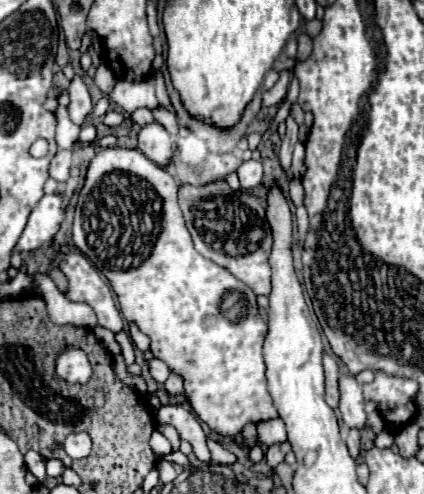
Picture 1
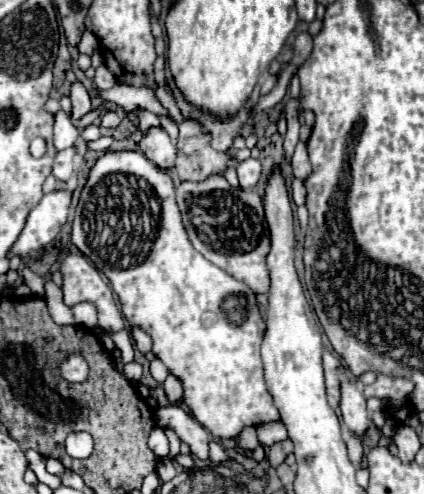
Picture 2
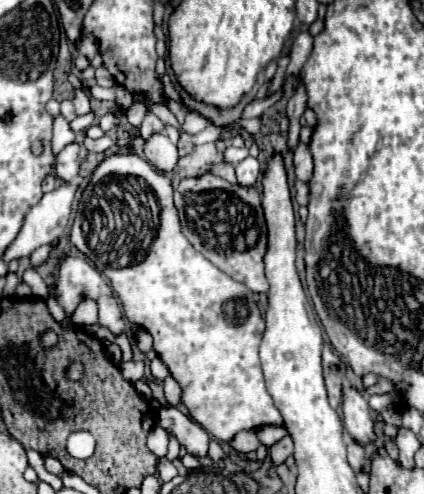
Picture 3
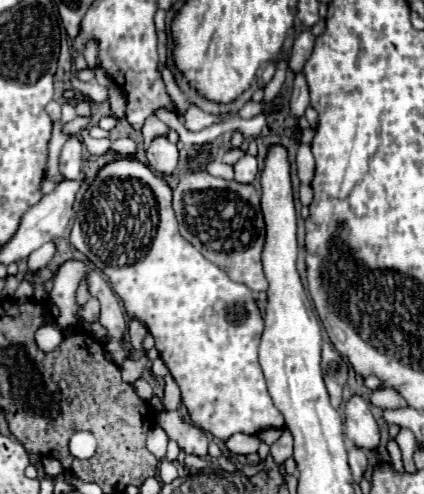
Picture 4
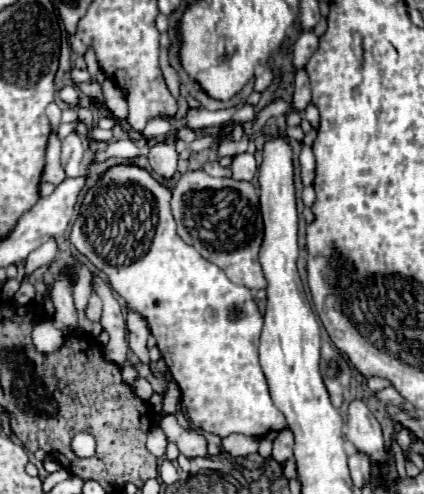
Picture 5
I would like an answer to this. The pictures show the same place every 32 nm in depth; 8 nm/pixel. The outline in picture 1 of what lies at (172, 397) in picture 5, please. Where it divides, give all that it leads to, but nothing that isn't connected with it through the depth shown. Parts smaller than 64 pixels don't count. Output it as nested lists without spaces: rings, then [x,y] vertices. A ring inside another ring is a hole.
[[[170,374],[164,386],[166,386],[166,392],[168,392],[170,396],[180,396],[180,394],[182,394],[182,378],[176,376],[176,374]]]

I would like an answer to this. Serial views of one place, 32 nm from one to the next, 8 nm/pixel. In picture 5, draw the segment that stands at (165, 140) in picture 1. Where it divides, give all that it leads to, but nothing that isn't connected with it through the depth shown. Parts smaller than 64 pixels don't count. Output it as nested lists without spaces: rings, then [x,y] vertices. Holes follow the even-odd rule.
[[[156,142],[150,152],[148,152],[148,162],[152,166],[152,170],[170,180],[176,174],[176,162],[178,162],[178,154],[174,150],[174,146],[168,146],[164,142]]]

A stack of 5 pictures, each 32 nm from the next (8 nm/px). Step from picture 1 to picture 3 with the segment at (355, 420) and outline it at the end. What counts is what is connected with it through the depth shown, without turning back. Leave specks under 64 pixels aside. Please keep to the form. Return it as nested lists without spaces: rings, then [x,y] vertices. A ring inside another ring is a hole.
[[[344,384],[342,410],[344,410],[344,428],[350,434],[350,438],[362,446],[372,444],[376,440],[376,434],[374,434],[374,420],[370,416],[368,402],[350,384]]]

